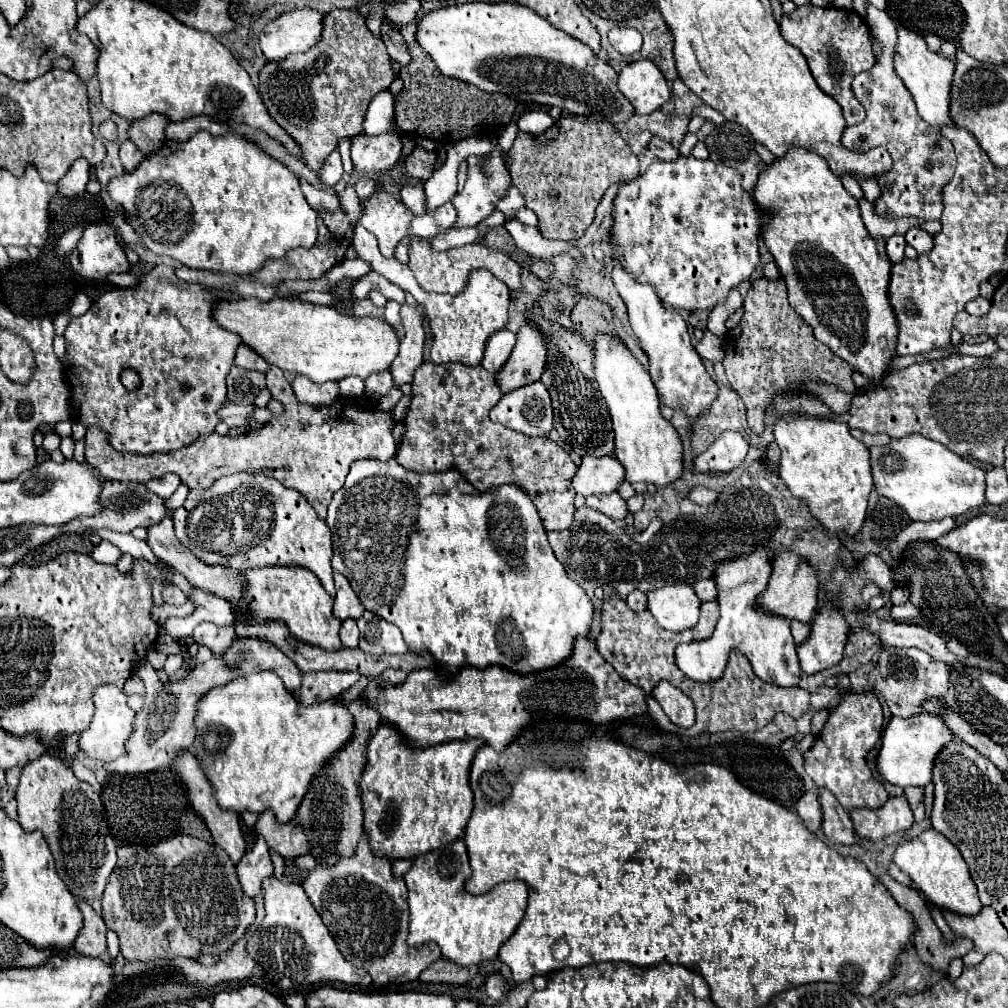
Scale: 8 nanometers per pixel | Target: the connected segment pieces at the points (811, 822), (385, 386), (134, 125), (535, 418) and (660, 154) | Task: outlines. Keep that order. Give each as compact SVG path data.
M812 790L812 792L806 792L796 804L794 804L794 812L802 818L804 826L810 830L810 832L818 832L820 828L820 822L822 822L822 812L820 812L820 804L818 804L818 794Z
M386 370L378 376L370 376L364 384L366 384L366 392L370 392L370 394L388 394L392 390L392 376Z
M150 114L142 120L134 120L128 126L128 138L142 154L150 154L164 144L164 130L168 122L170 120L162 114Z
M540 382L526 384L504 394L490 410L490 418L526 436L546 436L552 430L550 394Z
M652 136L646 148L648 148L656 158L660 158L660 160L676 160L676 158L680 156L678 150L676 150L670 142L662 140L660 136Z

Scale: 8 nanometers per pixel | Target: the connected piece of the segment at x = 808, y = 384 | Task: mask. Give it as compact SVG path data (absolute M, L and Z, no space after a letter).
M760 278L760 280L752 282L752 286L744 298L744 316L742 316L740 324L732 332L726 334L724 352L726 352L726 356L724 356L722 364L726 370L728 382L730 382L732 390L744 400L746 412L748 412L748 426L758 434L764 430L764 408L768 404L772 404L772 398L782 390L800 388L800 390L816 396L824 404L828 404L834 414L844 414L850 408L850 400L854 398L854 392L856 392L856 386L852 382L854 370L844 360L838 360L838 356L834 356L830 352L830 348L826 348L822 342L818 342L814 338L810 326L794 312L794 308L790 308L788 290L786 290L784 280Z

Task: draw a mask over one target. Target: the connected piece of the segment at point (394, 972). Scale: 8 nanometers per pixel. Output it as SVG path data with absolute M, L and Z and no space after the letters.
M364 832L356 852L340 858L336 864L318 864L304 880L304 890L322 916L326 928L332 932L340 952L354 966L364 968L374 984L404 984L418 980L422 970L436 962L442 954L438 946L408 946L408 890L404 878L392 874L392 862L384 856L372 854L370 838Z

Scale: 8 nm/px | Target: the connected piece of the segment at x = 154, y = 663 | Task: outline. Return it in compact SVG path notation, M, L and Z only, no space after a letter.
M154 645L148 650L148 658L146 661L156 670L163 669L167 656L160 652Z

